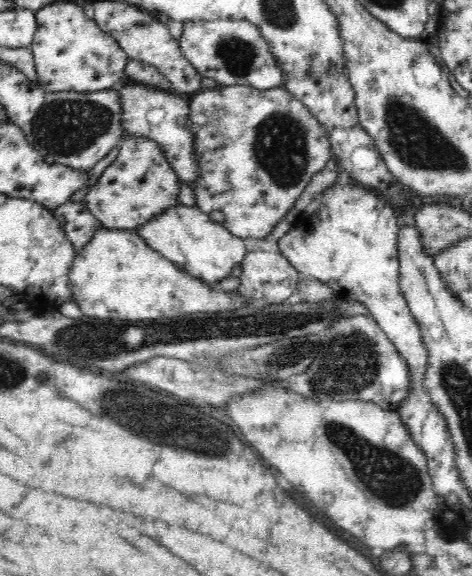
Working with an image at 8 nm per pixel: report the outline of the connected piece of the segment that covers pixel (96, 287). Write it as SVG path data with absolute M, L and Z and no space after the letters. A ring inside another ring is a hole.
M102 227L92 233L92 239L84 249L76 251L76 258L70 273L73 301L76 302L84 316L104 319L121 319L130 322L147 322L164 317L178 317L182 313L225 312L250 304L236 291L224 293L214 291L206 283L178 270L174 263L160 256L135 230L108 229Z

